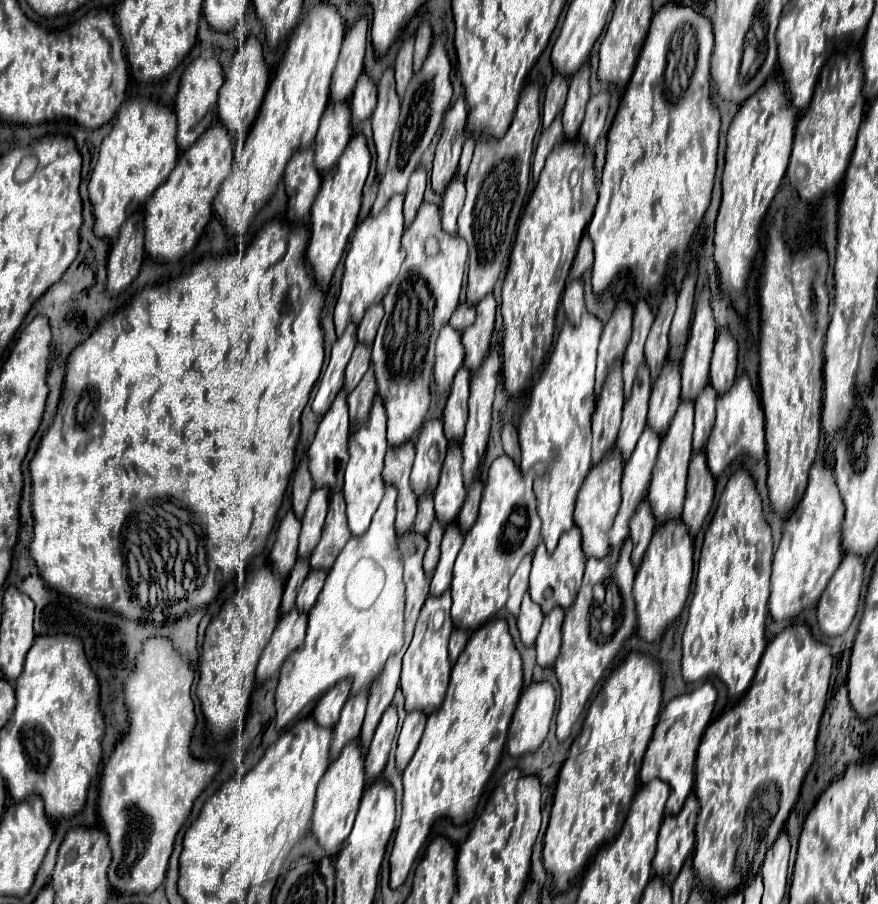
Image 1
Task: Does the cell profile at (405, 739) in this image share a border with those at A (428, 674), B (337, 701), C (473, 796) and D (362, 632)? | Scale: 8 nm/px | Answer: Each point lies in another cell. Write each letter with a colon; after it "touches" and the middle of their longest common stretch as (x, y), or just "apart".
A: touches (418, 710)
B: apart
C: touches (418, 743)
D: apart

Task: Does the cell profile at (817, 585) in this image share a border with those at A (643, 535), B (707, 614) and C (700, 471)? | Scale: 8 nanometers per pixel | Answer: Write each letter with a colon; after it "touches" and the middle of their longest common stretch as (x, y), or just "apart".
A: apart
B: touches (770, 581)
C: apart

